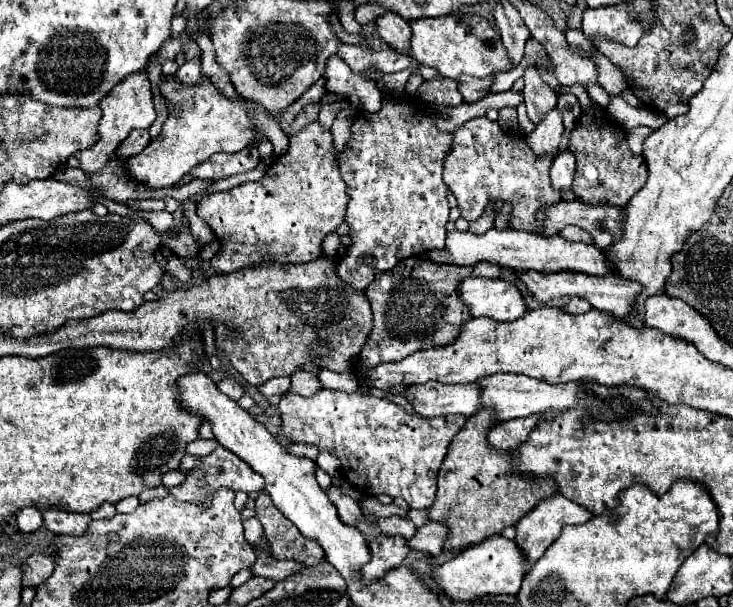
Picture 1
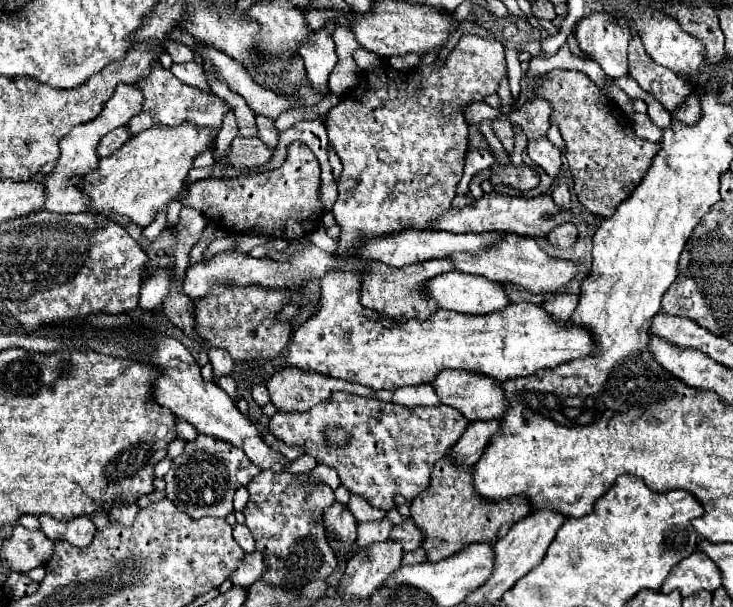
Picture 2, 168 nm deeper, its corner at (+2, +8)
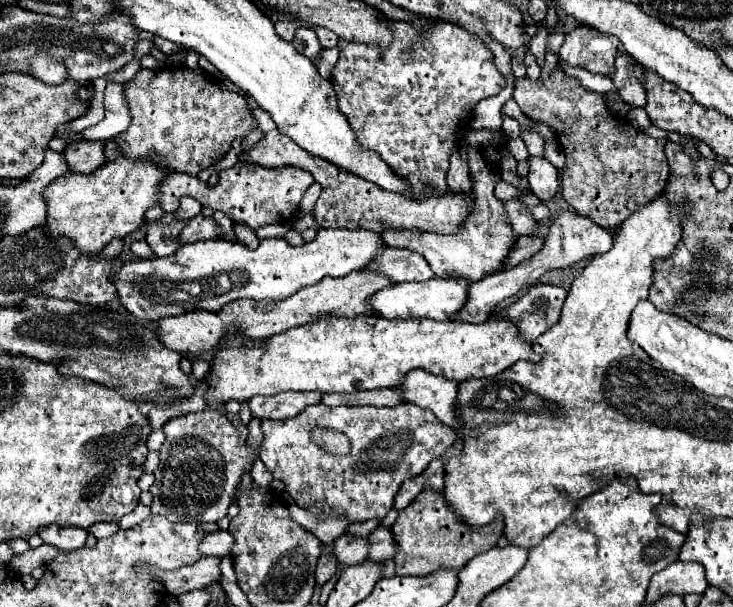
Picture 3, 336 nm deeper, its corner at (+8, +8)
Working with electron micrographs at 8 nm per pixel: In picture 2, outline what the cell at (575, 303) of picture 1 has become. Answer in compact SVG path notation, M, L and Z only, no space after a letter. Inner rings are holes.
M552 294L552 296L548 296L544 302L542 302L542 306L544 306L544 310L552 316L552 318L556 318L556 320L570 320L570 316L572 316L572 312L576 310L576 304L578 304L578 296L576 294Z

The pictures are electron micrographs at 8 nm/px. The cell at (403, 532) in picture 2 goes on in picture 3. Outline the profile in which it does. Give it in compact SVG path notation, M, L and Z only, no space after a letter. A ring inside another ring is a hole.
M376 528L368 534L368 560L382 562L396 554L396 542L392 540L390 528Z

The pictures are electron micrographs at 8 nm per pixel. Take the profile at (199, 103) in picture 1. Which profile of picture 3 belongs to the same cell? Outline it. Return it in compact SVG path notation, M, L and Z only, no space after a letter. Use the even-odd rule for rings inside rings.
M120 156L114 162L102 164L92 174L62 174L44 190L44 202L46 202L46 222L44 230L52 238L70 238L74 248L80 252L80 256L94 256L100 254L102 248L112 242L112 238L124 238L140 224L144 222L144 214L148 208L152 208L158 200L158 184L164 178L166 170L160 170L152 160L130 160L126 156Z

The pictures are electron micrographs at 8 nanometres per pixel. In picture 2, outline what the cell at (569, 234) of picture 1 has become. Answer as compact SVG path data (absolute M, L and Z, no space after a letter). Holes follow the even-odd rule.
M562 224L560 228L554 228L550 234L548 234L548 240L552 246L558 246L558 248L570 248L576 240L578 240L580 232L574 224Z

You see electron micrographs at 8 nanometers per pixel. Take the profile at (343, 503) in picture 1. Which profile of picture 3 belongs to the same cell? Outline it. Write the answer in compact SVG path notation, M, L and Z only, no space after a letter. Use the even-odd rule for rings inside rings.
M324 554L320 560L318 560L318 564L316 564L316 584L326 584L332 576L334 576L334 572L336 572L336 556L332 556L332 554Z

